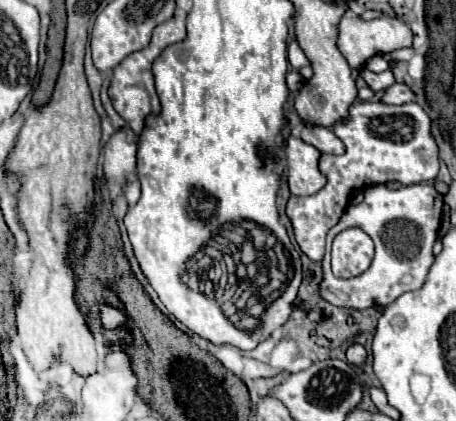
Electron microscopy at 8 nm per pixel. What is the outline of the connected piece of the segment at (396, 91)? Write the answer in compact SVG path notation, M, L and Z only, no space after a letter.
M393 84L385 90L381 102L385 102L385 104L407 104L407 102L413 102L413 98L415 98L415 94L411 92L409 86Z

